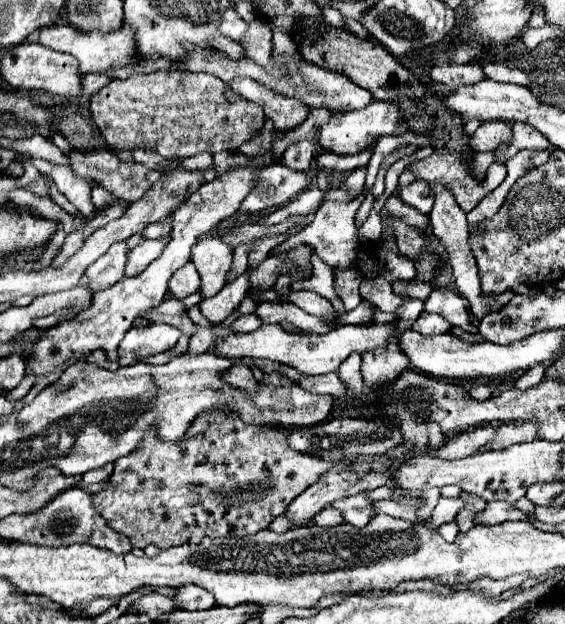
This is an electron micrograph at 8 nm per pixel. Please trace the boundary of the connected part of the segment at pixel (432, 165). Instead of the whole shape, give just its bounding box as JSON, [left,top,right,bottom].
[409,153,507,213]

